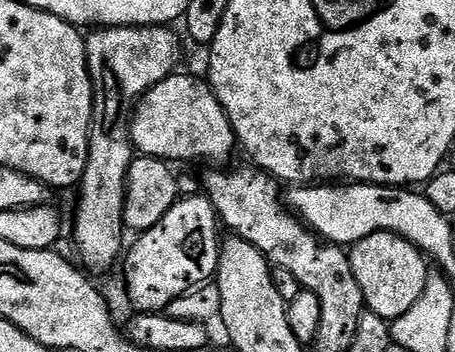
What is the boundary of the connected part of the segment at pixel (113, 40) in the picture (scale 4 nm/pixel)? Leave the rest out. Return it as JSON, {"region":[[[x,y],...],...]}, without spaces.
{"region":[[[169,25],[165,26],[107,26],[87,33],[86,63],[94,85],[94,118],[90,122],[90,151],[88,164],[80,183],[82,195],[78,198],[78,215],[74,218],[73,241],[80,247],[80,258],[86,261],[85,269],[106,270],[123,253],[124,204],[126,203],[126,177],[130,164],[136,157],[134,143],[130,140],[130,124],[137,104],[160,80],[179,69],[178,57],[182,46]]]}

